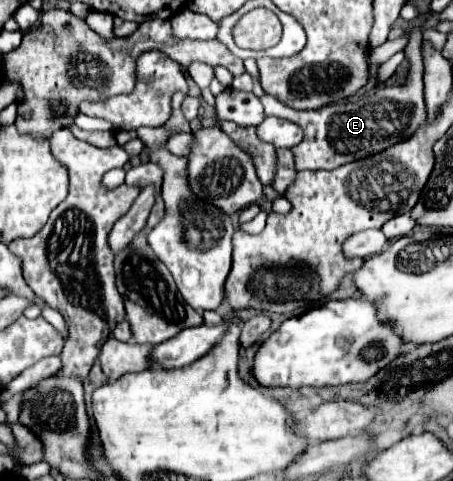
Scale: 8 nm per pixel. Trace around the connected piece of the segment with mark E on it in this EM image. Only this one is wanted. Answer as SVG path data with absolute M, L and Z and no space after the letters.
M413 30L409 44L405 48L405 58L409 60L409 74L403 84L385 86L375 94L361 96L355 100L347 100L341 104L331 104L316 110L291 110L283 106L277 98L261 96L266 116L275 116L291 120L303 126L305 138L299 146L291 148L295 154L297 170L335 170L343 164L379 154L397 142L409 140L421 126L427 122L425 100L423 100L423 58L421 58L421 44L423 34L421 30Z

